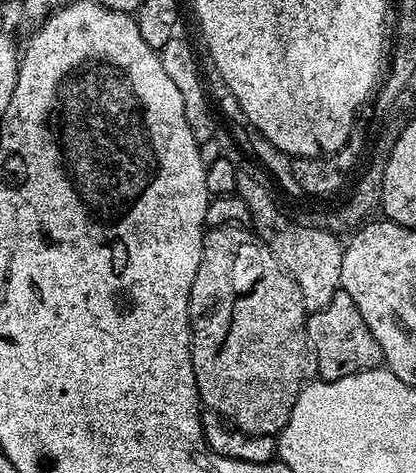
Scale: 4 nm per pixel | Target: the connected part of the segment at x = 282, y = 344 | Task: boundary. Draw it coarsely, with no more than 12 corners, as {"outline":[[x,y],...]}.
{"outline":[[213,227],[189,301],[199,402],[278,436],[319,374],[297,281]]}

